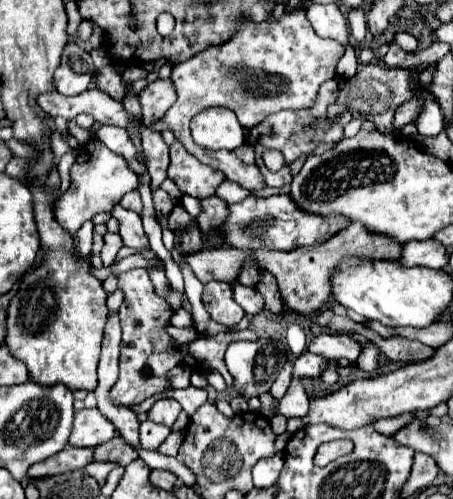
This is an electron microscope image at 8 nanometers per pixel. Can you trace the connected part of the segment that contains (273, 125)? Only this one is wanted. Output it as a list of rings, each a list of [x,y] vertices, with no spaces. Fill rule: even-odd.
[[[339,78],[327,80],[327,84],[323,84],[323,86],[319,88],[319,94],[317,94],[315,104],[313,104],[311,108],[307,108],[307,110],[281,110],[281,112],[277,112],[275,116],[267,116],[267,120],[263,120],[263,124],[257,124],[255,128],[249,130],[247,142],[249,142],[249,144],[251,144],[251,142],[257,142],[257,146],[255,146],[255,148],[257,148],[257,166],[261,168],[261,172],[263,172],[263,176],[265,176],[265,180],[267,180],[269,186],[283,188],[283,186],[291,184],[291,180],[293,180],[293,176],[291,176],[291,164],[293,164],[295,160],[313,154],[313,150],[315,150],[317,146],[321,146],[321,144],[333,146],[333,144],[337,144],[337,142],[343,138],[343,128],[341,128],[339,124],[333,124],[327,132],[313,132],[311,128],[305,128],[305,124],[309,126],[309,124],[313,124],[317,118],[327,116],[327,106],[335,102],[335,96],[337,96],[339,88],[341,88]],[[263,150],[279,150],[279,152],[283,154],[283,158],[285,158],[285,166],[283,166],[279,172],[271,172],[271,170],[265,166],[263,158],[259,156]]]

